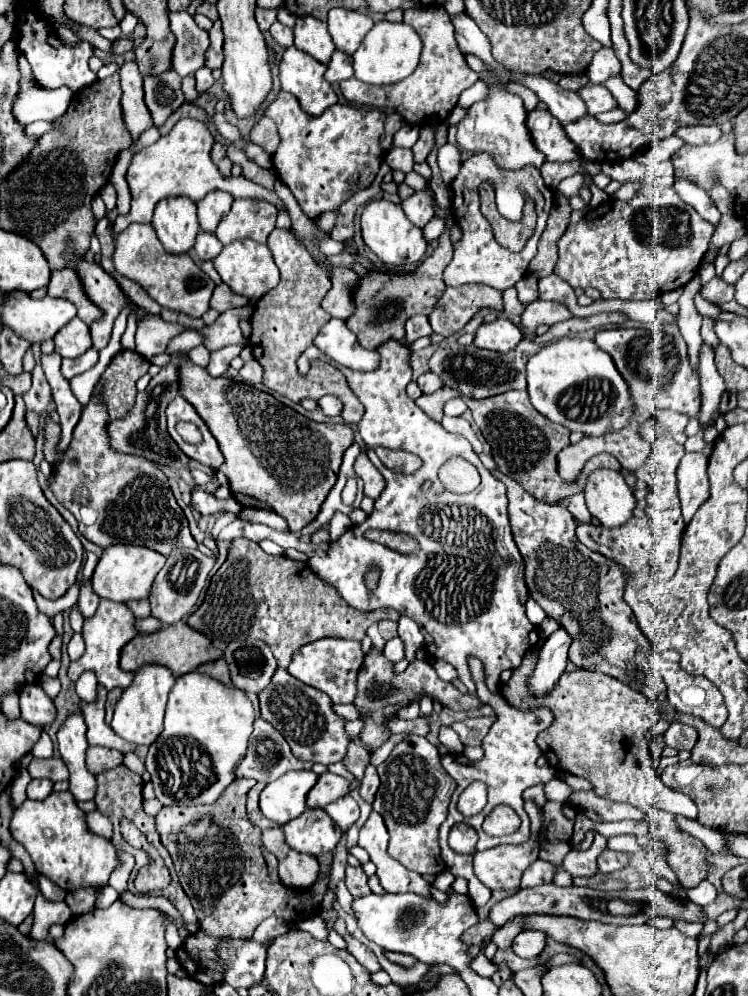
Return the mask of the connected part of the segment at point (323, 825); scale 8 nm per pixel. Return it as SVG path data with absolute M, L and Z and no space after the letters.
M306 810L282 828L286 844L302 854L320 856L332 852L342 832L324 810Z

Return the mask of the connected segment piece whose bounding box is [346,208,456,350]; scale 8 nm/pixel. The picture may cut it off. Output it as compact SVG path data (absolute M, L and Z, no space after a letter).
M448 208L448 216L446 216L446 224L444 224L444 232L438 238L438 248L432 252L430 258L426 258L420 268L414 274L406 274L406 276L388 276L388 274L378 274L378 272L370 272L366 278L360 280L356 292L354 292L354 300L356 300L356 314L346 320L348 328L358 336L358 342L368 348L368 350L376 350L384 340L394 338L394 340L404 340L406 336L406 320L410 316L416 314L430 314L436 300L442 296L444 280L442 280L442 272L444 268L450 264L452 260L452 242L450 242L450 228L456 224L454 222L454 212Z

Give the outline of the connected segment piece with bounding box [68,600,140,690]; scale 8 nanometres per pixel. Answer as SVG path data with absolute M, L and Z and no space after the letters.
M100 600L100 606L96 610L96 614L92 618L88 618L84 622L84 628L82 628L82 636L84 636L84 644L86 644L86 652L80 660L72 662L70 664L70 670L68 670L68 676L72 680L78 680L78 676L84 672L84 670L94 670L96 672L96 678L98 682L106 688L106 690L112 690L116 686L120 688L126 688L132 684L134 680L134 672L124 672L120 670L118 666L118 658L120 658L120 650L136 636L140 634L136 630L136 616L132 616L130 608L126 604L118 604L118 602L112 602L112 600Z

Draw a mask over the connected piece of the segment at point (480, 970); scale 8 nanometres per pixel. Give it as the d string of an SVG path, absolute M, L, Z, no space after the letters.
M481 944L480 953L472 960L470 967L480 976L491 978L493 974L498 970L497 965L493 965L491 961L488 961L484 956L484 949L486 944Z

